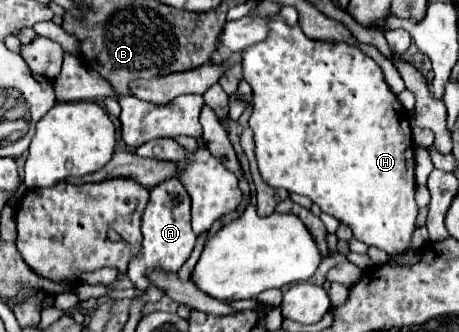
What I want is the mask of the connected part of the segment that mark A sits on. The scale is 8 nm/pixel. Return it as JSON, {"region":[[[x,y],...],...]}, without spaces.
{"region":[[[169,178],[151,188],[151,198],[143,214],[143,250],[141,256],[131,260],[129,264],[129,280],[139,290],[147,290],[151,280],[147,280],[147,270],[163,270],[163,272],[177,272],[183,262],[189,258],[195,246],[195,234],[191,230],[191,196],[185,190],[179,178]]]}

